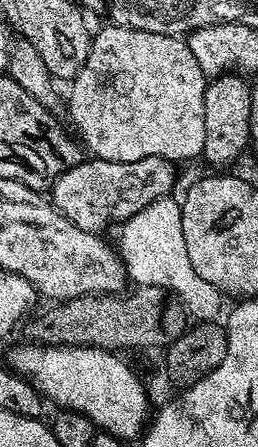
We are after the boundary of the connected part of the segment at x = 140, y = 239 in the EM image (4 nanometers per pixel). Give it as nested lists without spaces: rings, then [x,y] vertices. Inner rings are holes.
[[[178,198],[158,199],[153,201],[153,205],[145,205],[141,213],[129,217],[121,224],[120,231],[123,232],[119,235],[117,250],[127,270],[128,280],[132,284],[141,287],[160,287],[170,291],[178,298],[182,310],[192,315],[192,320],[215,321],[220,318],[218,315],[225,303],[224,295],[216,287],[209,285],[209,281],[205,281],[205,277],[201,277],[201,273],[197,273],[193,265],[189,265],[189,253],[185,249],[185,233],[181,233],[181,203]]]

